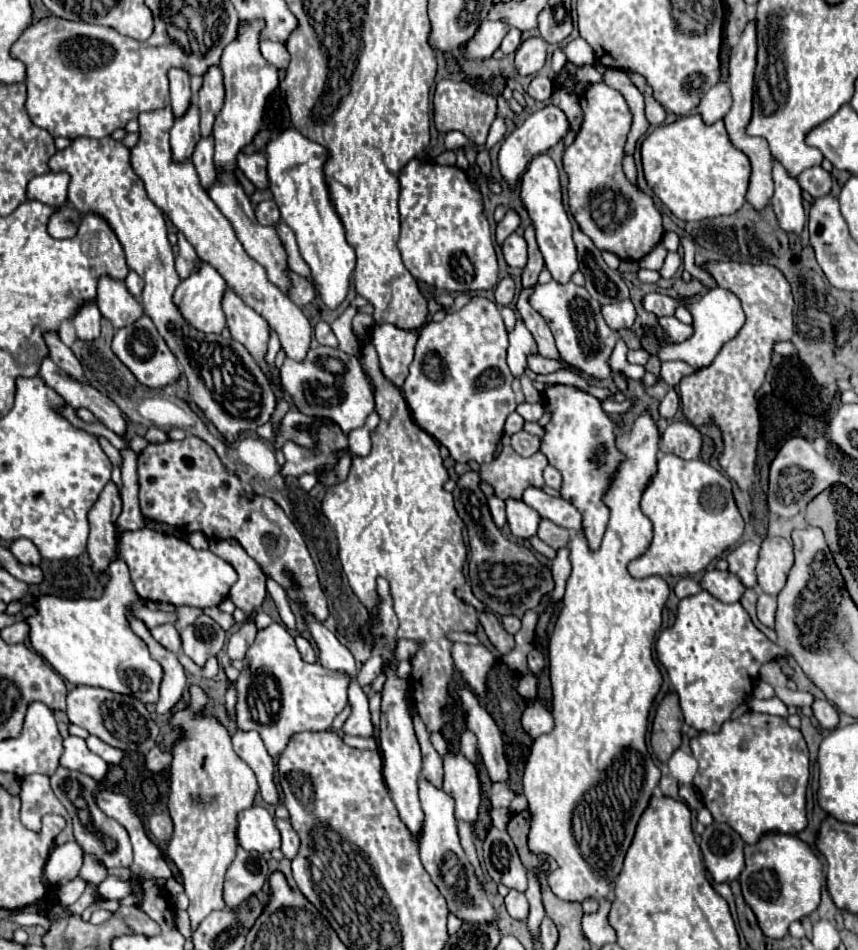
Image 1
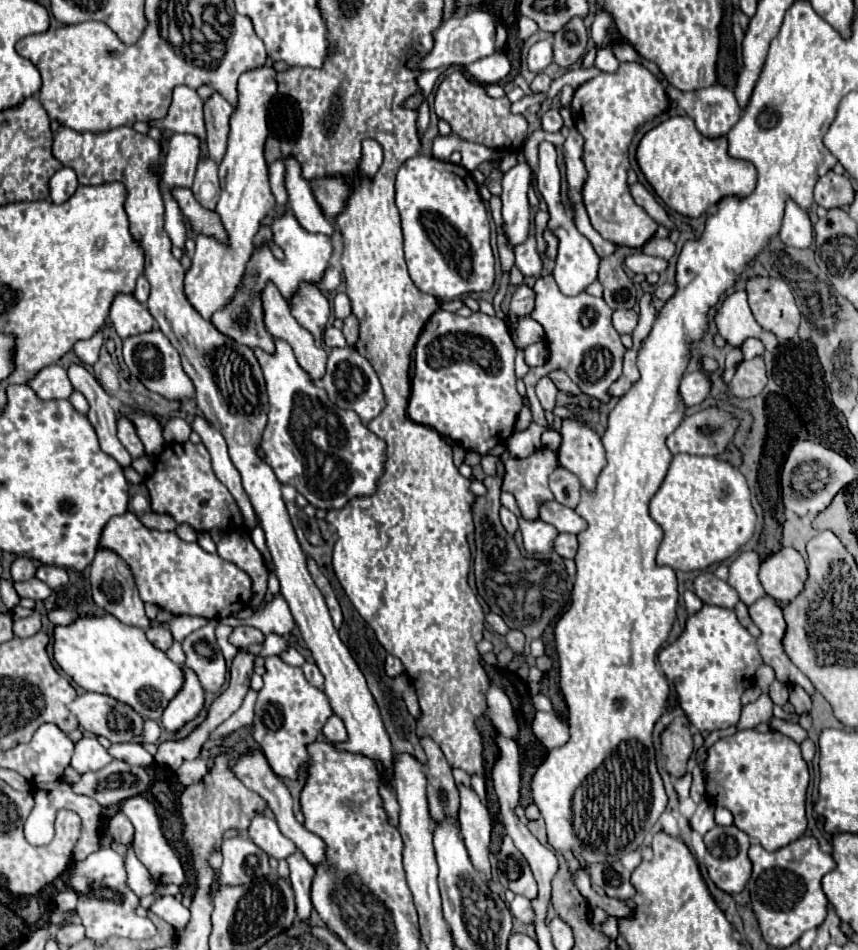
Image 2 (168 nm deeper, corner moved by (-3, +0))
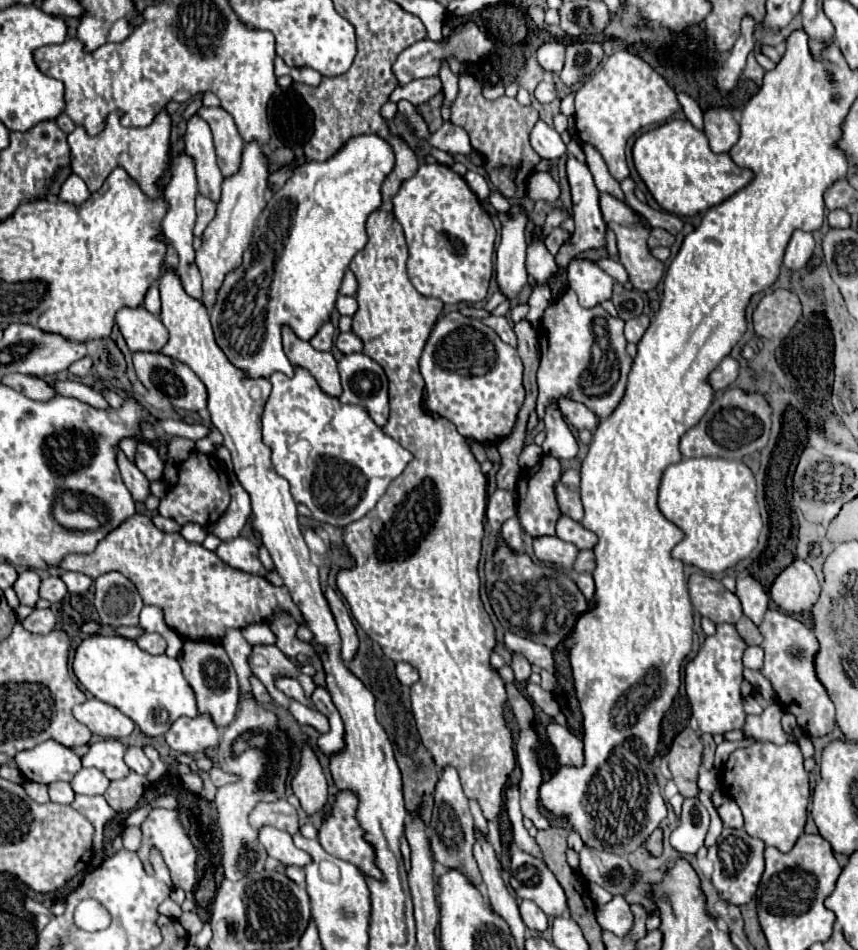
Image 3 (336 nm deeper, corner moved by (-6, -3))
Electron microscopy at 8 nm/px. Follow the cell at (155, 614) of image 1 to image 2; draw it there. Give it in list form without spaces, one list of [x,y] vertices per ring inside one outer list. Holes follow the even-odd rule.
[[[100,548],[98,554],[94,556],[94,562],[92,562],[90,582],[92,582],[92,598],[100,608],[104,608],[104,612],[116,616],[124,624],[134,624],[142,630],[150,628],[150,618],[146,618],[144,602],[138,596],[132,572],[130,572],[128,564],[118,554],[114,554],[112,550]]]

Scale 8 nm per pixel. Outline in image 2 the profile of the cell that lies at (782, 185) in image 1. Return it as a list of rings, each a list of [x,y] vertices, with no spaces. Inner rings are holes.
[[[786,200],[786,212],[778,236],[786,246],[794,248],[808,248],[812,244],[812,224],[808,212],[802,210],[794,200]]]

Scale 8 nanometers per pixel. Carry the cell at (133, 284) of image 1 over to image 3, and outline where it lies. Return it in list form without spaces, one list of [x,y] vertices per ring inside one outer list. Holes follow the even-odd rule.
[[[153,283],[145,295],[145,309],[151,311],[153,315],[159,315],[161,313],[161,297],[159,297],[159,287],[157,283]]]

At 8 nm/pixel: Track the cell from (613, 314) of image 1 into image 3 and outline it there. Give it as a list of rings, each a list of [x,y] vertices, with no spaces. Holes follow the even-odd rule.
[[[647,315],[629,319],[629,321],[625,323],[625,337],[627,337],[627,341],[629,341],[629,343],[637,343],[637,341],[641,341],[645,329],[649,327],[649,321],[651,321],[651,319],[649,319]]]

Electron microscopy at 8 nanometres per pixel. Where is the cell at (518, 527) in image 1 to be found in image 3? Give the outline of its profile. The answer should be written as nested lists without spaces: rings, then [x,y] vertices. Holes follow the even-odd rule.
[[[537,537],[537,539],[533,539],[533,549],[535,549],[537,559],[541,559],[545,563],[561,565],[563,569],[573,573],[573,563],[579,553],[579,549],[575,545],[569,545],[569,543],[561,541],[559,537]]]

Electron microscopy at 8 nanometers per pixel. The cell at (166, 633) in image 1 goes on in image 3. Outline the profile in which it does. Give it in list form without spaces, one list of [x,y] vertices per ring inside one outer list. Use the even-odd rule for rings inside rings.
[[[143,633],[143,635],[139,635],[137,639],[135,639],[135,643],[143,649],[143,651],[147,651],[147,653],[151,653],[151,655],[161,655],[161,653],[165,653],[165,639],[161,637],[161,635],[157,635],[157,633]]]

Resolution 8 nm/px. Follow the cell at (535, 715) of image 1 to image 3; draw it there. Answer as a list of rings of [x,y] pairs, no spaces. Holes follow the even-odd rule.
[[[551,723],[547,727],[547,735],[559,755],[561,765],[573,765],[573,767],[583,765],[583,743],[567,727]]]

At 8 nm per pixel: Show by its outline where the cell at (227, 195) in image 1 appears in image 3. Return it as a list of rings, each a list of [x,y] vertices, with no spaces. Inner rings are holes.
[[[325,323],[319,333],[311,339],[311,345],[317,349],[317,351],[331,351],[333,347],[333,335],[335,335],[335,329],[331,323]]]

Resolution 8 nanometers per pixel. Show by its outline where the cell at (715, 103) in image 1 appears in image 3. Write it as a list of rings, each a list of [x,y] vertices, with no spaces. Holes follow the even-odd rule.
[[[727,107],[705,111],[705,135],[715,153],[729,153],[739,139],[739,125]]]

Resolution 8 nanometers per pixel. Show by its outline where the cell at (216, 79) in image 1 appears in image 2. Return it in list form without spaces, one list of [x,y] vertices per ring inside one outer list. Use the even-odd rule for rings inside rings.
[[[214,92],[204,102],[204,120],[206,120],[206,144],[208,144],[208,156],[216,162],[222,160],[226,152],[226,138],[228,138],[228,120],[234,112],[232,104],[226,102],[218,92]]]

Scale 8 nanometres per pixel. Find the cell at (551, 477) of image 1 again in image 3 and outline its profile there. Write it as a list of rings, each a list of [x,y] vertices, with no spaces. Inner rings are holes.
[[[575,469],[565,471],[555,491],[557,491],[557,503],[561,513],[571,517],[573,521],[581,521],[583,505],[581,505],[581,493],[579,493],[579,471]]]

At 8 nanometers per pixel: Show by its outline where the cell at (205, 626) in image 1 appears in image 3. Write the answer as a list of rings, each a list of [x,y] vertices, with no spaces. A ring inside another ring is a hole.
[[[185,641],[177,659],[181,663],[187,683],[191,685],[191,689],[195,693],[199,715],[209,715],[213,725],[217,725],[217,729],[227,727],[235,719],[235,713],[237,713],[239,683],[237,683],[235,669],[233,669],[225,649],[221,645],[213,645],[213,643],[205,643],[205,641],[199,641],[199,643]]]

